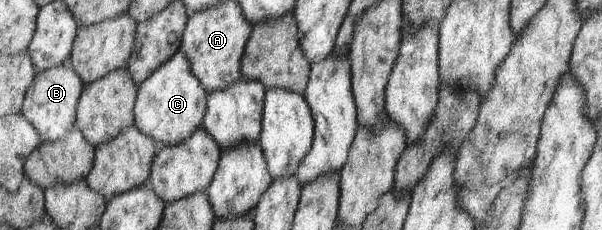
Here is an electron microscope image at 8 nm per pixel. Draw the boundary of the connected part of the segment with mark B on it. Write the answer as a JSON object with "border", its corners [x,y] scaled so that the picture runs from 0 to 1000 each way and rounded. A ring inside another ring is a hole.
{"border":[[[118,252],[105,287],[86,296],[61,322],[53,383],[47,391],[40,435],[37,491],[61,552],[68,583],[70,626],[75,617],[101,617],[126,539],[128,474],[133,457],[135,413],[140,404],[138,348],[128,322]]]}

